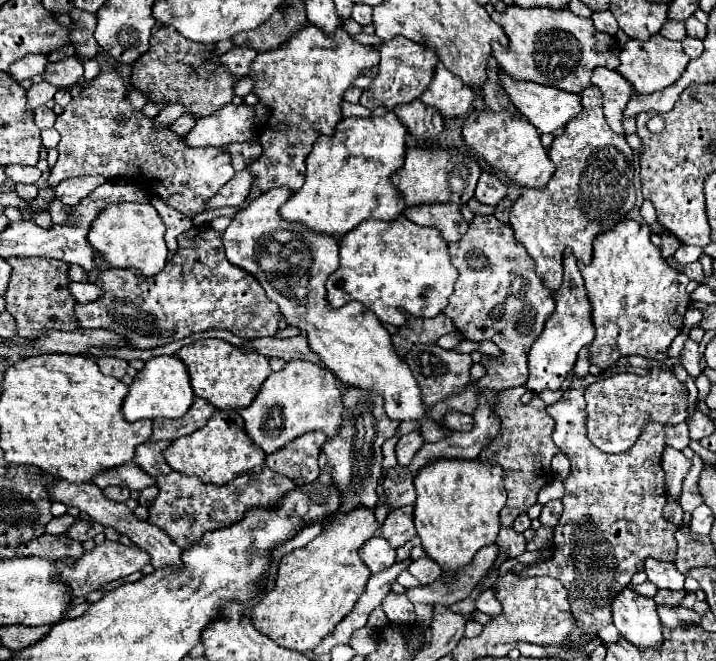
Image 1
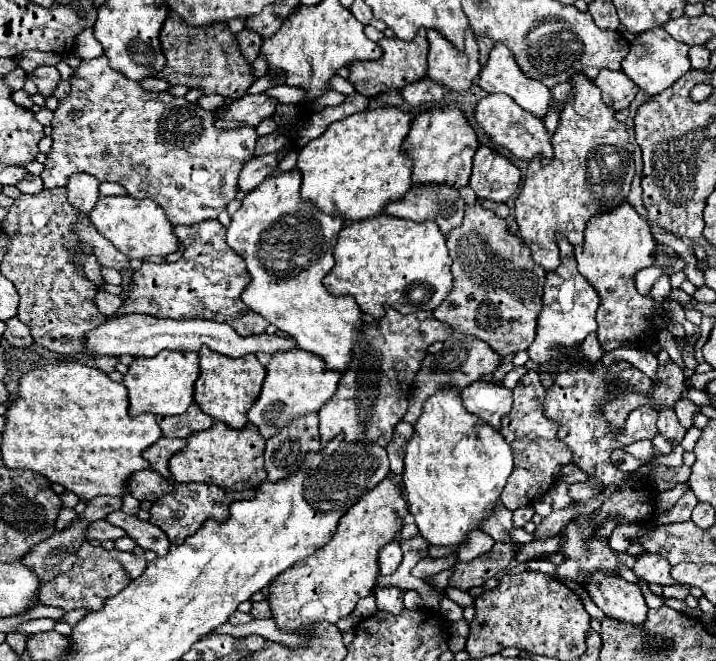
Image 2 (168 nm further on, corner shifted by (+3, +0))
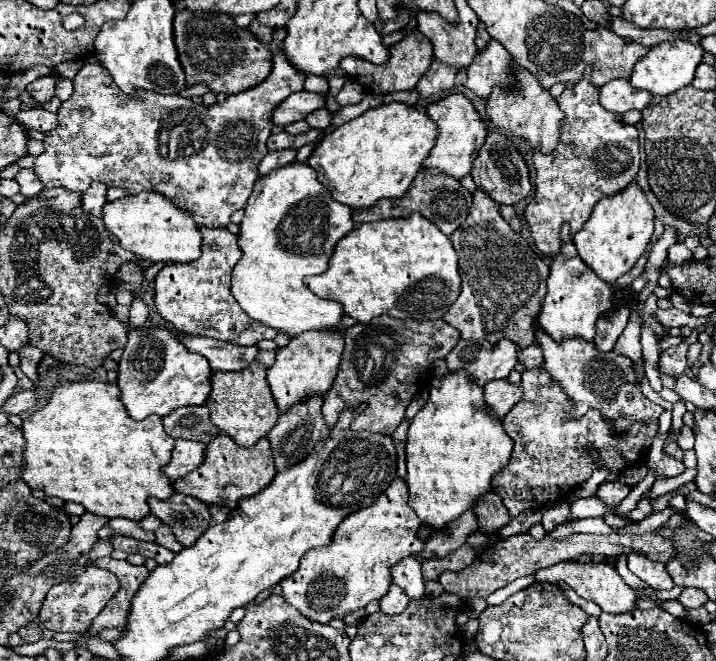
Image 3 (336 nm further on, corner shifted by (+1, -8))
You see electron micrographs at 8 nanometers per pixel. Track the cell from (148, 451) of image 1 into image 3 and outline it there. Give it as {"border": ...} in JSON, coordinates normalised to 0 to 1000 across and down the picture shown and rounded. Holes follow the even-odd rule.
{"border":[[[246,666],[240,696],[235,705],[229,705],[229,717],[237,726],[254,723],[285,699],[285,687],[288,687],[288,672],[277,672],[271,666]]]}

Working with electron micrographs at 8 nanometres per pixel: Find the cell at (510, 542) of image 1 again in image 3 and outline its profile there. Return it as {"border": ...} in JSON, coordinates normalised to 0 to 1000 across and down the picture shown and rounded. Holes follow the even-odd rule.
{"border":[[[682,744],[682,750],[673,750],[670,756],[665,756],[659,772],[670,787],[670,805],[679,805],[679,808],[696,805],[712,787],[709,772],[704,769],[698,750],[690,744]]]}

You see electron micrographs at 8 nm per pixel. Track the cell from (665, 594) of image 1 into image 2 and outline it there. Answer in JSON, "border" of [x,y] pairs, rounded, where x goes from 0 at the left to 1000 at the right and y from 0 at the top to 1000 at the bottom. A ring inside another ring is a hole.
{"border":[[[941,884],[941,887],[930,887],[927,890],[927,905],[950,905],[955,908],[961,902],[961,887],[958,884]]]}

